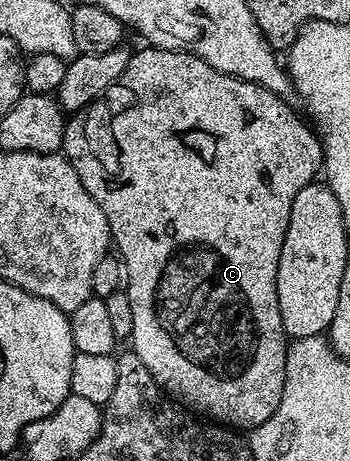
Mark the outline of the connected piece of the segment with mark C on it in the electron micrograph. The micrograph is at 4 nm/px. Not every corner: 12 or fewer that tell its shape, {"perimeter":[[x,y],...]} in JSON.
{"perimeter":[[144,46],[64,125],[131,351],[233,430],[282,402],[321,137]]}

